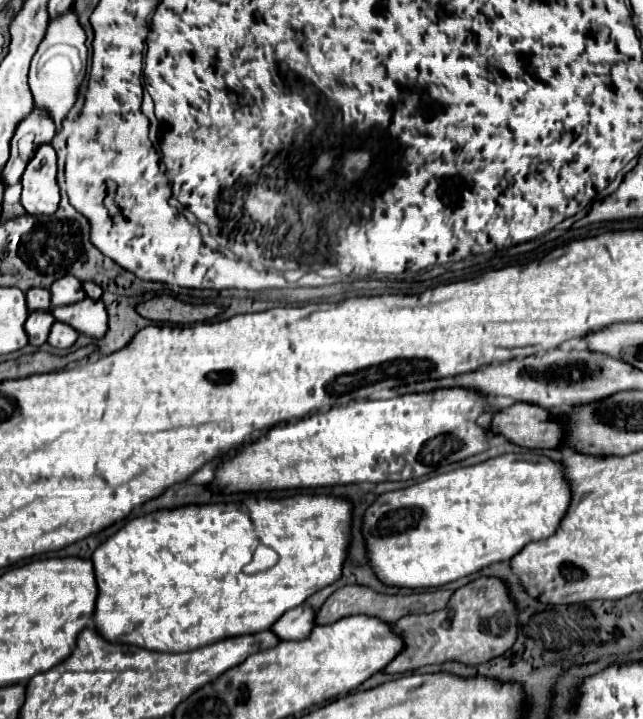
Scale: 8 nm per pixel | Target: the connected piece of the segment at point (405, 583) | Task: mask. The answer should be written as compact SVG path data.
M524 451L506 453L472 467L460 467L450 473L430 477L406 489L382 493L364 517L362 533L368 543L370 565L386 585L418 589L442 587L492 563L512 559L528 543L548 539L556 533L572 501L570 481L564 473L566 467L562 461Z

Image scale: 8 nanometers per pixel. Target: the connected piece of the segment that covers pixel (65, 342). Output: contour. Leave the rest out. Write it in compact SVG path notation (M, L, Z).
M54 323L52 329L50 329L50 335L48 335L48 343L56 349L70 349L78 339L78 333L66 325L66 323Z

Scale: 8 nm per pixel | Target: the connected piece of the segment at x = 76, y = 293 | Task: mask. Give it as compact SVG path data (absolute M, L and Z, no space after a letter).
M70 275L54 281L54 285L50 287L50 293L52 293L52 307L72 305L72 303L78 303L86 297L82 283L76 277L70 277Z

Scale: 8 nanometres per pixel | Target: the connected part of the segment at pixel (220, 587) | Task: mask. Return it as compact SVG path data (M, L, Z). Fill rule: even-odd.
M298 493L298 495L292 495L292 497L280 497L280 499L246 497L238 505L238 509L240 509L238 513L232 513L232 507L234 507L232 503L210 503L210 505L184 505L184 507L176 507L172 511L160 509L160 511L148 513L144 517L132 519L116 535L112 535L106 543L102 543L92 555L92 563L94 563L94 571L96 571L96 583L98 583L98 599L96 599L96 613L94 613L96 629L112 643L130 643L130 645L138 645L138 647L146 647L146 649L154 649L154 651L172 651L172 653L192 651L192 649L198 649L202 645L214 643L218 639L226 639L226 637L234 637L234 635L246 635L246 633L258 633L258 631L270 629L288 609L298 607L312 593L332 585L342 575L342 567L344 567L346 557L348 557L350 543L352 543L352 509L354 509L354 505L348 497L308 495L308 493ZM260 543L272 547L280 555L280 561L264 573L244 575L242 567L252 561L254 549Z

